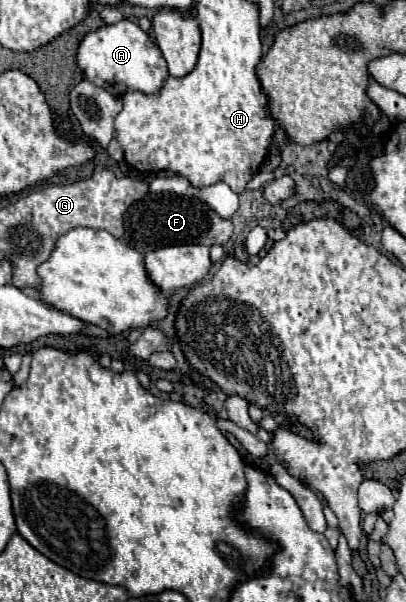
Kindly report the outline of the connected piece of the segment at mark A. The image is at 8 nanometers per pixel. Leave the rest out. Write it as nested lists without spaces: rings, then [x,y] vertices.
[[[123,19],[113,25],[103,25],[97,31],[87,33],[85,39],[79,43],[77,65],[83,71],[85,81],[113,95],[125,95],[129,91],[141,91],[145,95],[153,95],[161,91],[165,79],[169,77],[167,63],[159,47],[139,25],[135,25],[129,19]]]

